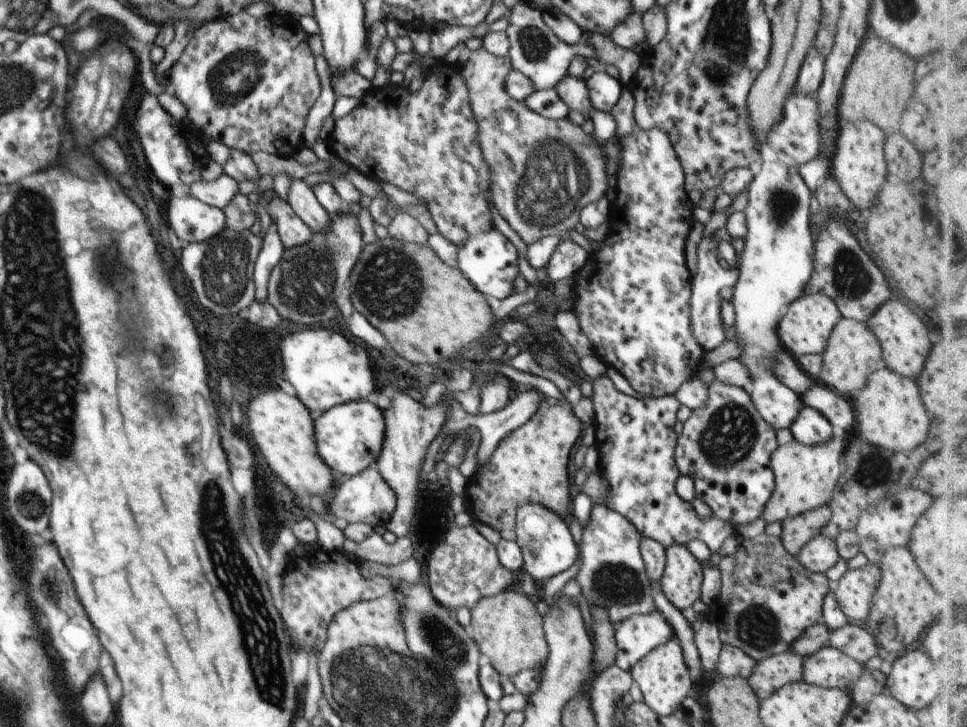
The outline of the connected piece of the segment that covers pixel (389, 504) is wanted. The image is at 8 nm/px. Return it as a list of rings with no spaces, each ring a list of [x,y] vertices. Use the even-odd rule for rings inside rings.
[[[374,466],[340,480],[334,495],[327,501],[327,509],[332,518],[344,518],[353,525],[355,523],[368,523],[373,527],[385,526],[392,516],[397,505],[395,492],[380,474],[379,468]]]

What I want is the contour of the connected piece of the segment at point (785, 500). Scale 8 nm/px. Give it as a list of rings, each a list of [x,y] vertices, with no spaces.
[[[840,434],[817,445],[803,445],[794,439],[780,445],[773,452],[769,465],[773,470],[775,487],[762,514],[767,523],[782,523],[784,519],[820,508],[830,502],[842,474],[842,456],[847,445],[844,440],[847,442],[847,437]]]

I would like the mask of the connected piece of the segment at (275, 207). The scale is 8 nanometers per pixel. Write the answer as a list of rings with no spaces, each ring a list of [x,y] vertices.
[[[278,196],[269,201],[267,213],[276,221],[277,229],[286,249],[305,245],[313,230],[294,212],[294,209]]]

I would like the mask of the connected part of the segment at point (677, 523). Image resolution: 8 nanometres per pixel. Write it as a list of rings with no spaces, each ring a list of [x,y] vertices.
[[[606,374],[592,379],[591,383],[598,471],[609,482],[606,506],[629,520],[642,537],[657,540],[666,549],[701,540],[712,551],[718,551],[724,540],[734,533],[732,524],[714,516],[701,520],[692,503],[680,498],[675,489],[681,475],[674,458],[679,437],[675,431],[676,412],[681,405],[675,395],[635,398],[618,391]]]

